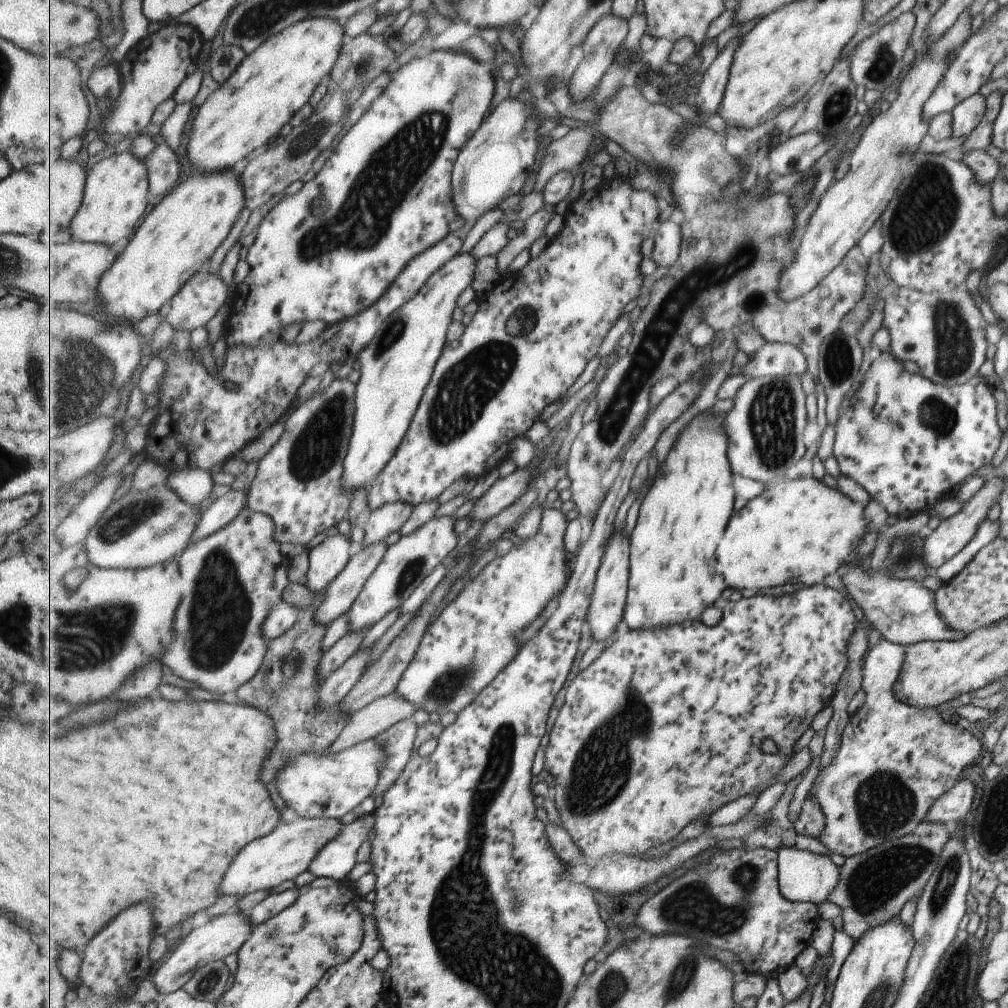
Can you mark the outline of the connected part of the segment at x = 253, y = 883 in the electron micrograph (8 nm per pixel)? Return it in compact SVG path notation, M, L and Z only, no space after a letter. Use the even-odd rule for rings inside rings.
M302 816L295 822L284 823L272 834L248 845L234 861L222 883L223 895L240 894L241 898L264 889L278 888L288 880L311 870L313 860L328 844L338 838L346 825L341 819L307 819Z

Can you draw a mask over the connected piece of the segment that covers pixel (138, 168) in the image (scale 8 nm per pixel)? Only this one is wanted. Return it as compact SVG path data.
M130 150L114 153L96 163L89 171L87 197L71 226L73 238L112 246L130 238L141 226L150 206L149 176L147 162Z

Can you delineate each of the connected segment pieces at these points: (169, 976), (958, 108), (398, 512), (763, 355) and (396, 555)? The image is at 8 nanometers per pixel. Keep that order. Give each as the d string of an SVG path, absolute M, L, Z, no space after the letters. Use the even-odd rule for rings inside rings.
M235 908L215 916L205 925L193 929L184 942L172 950L162 964L156 966L152 974L161 997L184 989L200 967L206 966L210 962L224 960L230 954L239 952L250 940L255 928L250 914Z
M979 93L958 102L950 112L953 118L952 136L960 138L960 136L970 134L980 124L986 109L986 97Z
M398 501L382 506L378 510L372 510L369 519L366 522L364 530L366 538L362 548L381 543L394 532L398 532L414 514L416 505Z
M767 342L766 345L753 356L753 361L744 366L744 375L756 377L765 377L768 375L792 375L792 372L801 377L804 372L808 370L807 356L792 343L771 344L774 342Z
M453 516L433 517L411 535L403 536L389 548L382 564L368 581L366 588L352 607L349 614L351 631L362 630L366 626L378 624L388 612L396 610L410 598L419 584L422 584L436 568L458 548L460 533L456 530L458 519Z

